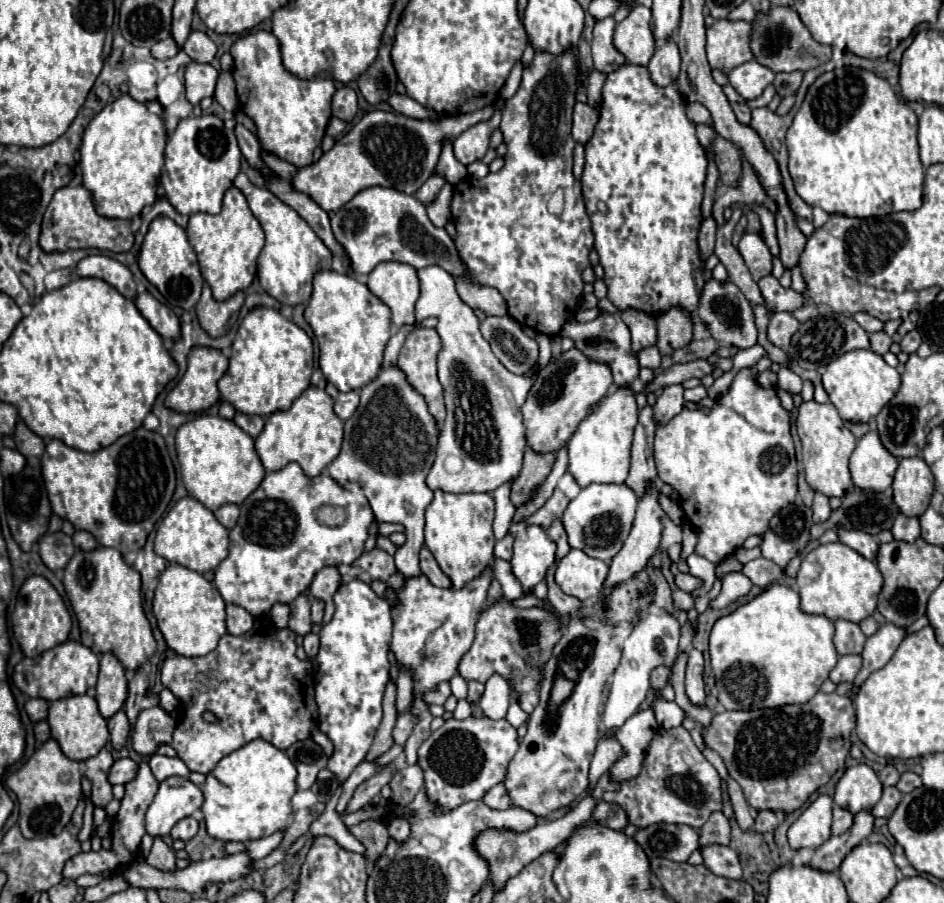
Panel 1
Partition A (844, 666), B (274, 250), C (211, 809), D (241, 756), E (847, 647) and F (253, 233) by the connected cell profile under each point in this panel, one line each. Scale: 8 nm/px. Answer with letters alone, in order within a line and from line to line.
A
B
C D
E
F

